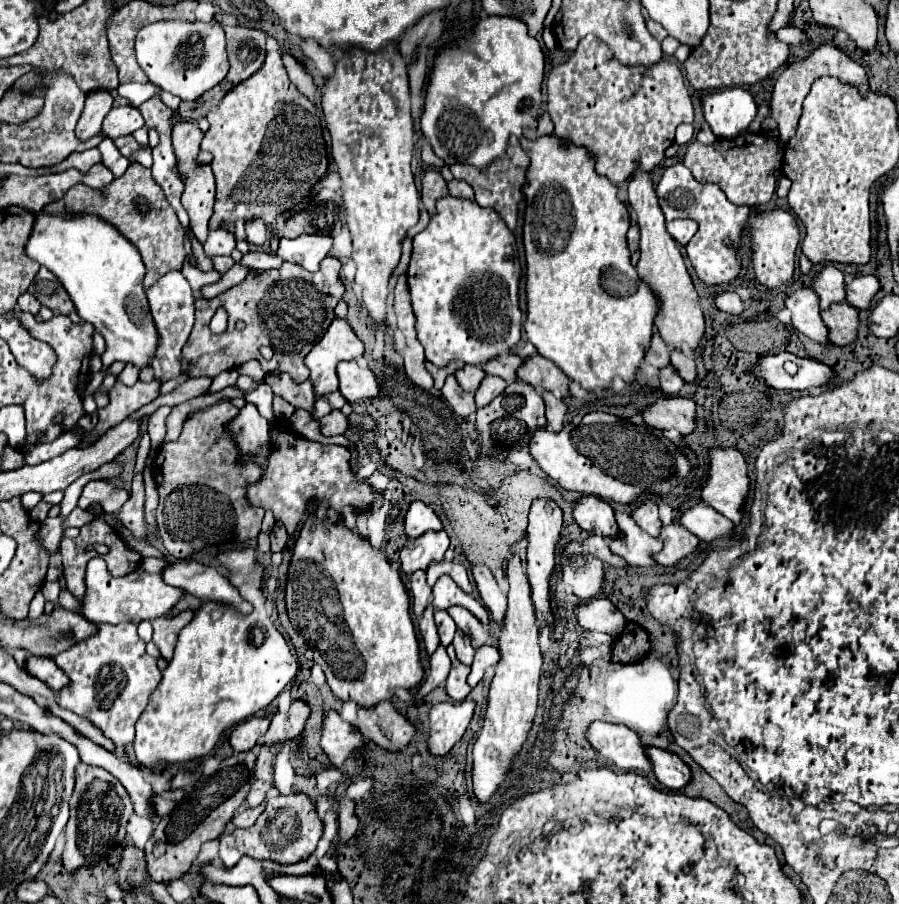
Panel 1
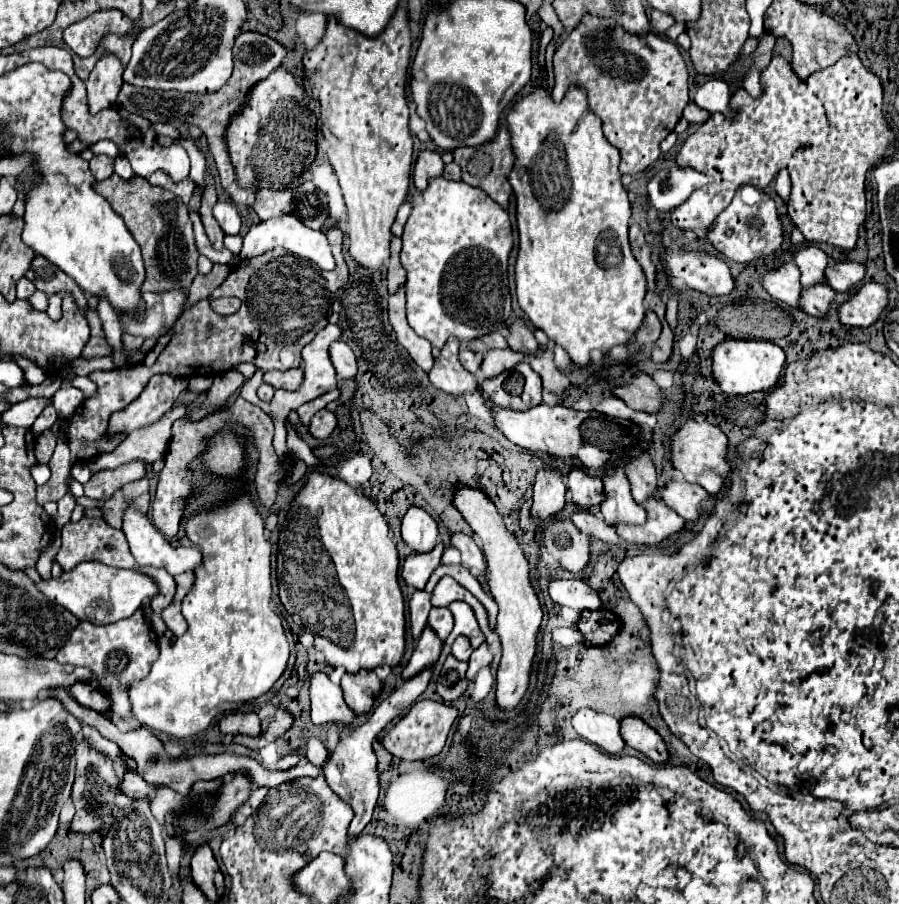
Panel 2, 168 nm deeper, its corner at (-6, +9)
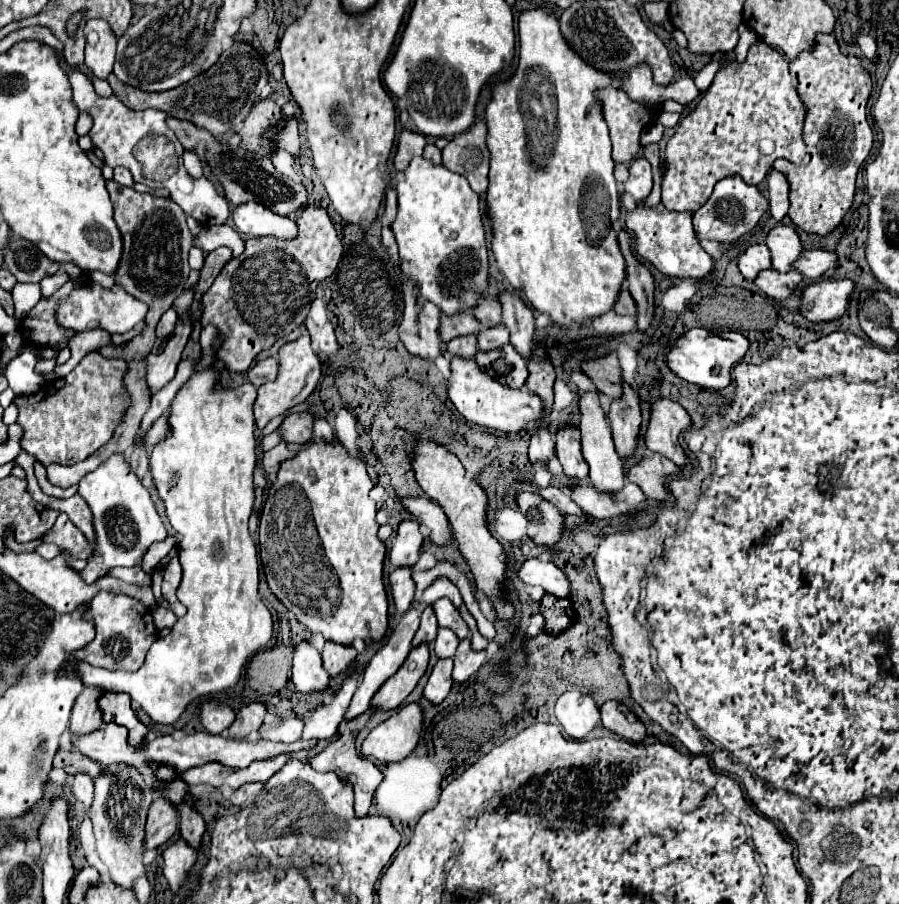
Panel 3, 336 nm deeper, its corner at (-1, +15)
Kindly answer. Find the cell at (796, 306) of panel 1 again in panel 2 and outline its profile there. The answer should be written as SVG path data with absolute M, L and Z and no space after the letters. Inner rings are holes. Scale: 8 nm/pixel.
M786 263L778 271L768 273L762 279L762 285L772 297L780 299L782 303L786 303L794 309L800 309L800 295L804 291L804 287L800 283L800 271L794 263Z

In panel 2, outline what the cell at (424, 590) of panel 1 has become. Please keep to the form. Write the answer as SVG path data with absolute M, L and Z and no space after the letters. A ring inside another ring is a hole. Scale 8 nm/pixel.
M424 589L412 593L412 599L410 599L408 607L410 607L410 633L414 637L418 637L422 633L422 629L426 627L428 613L432 609L430 599L432 599L432 593L428 593Z

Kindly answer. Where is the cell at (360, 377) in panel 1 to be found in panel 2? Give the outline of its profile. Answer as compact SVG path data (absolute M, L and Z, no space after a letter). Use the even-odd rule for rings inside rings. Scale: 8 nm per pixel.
M334 341L330 345L330 359L338 373L338 379L356 379L358 373L356 355L344 341Z

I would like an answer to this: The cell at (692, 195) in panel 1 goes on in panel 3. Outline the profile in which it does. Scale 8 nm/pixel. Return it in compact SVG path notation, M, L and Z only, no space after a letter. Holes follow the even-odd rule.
M637 157L629 165L629 179L625 181L625 191L631 193L637 201L643 201L651 193L651 185L653 185L651 165L647 159Z

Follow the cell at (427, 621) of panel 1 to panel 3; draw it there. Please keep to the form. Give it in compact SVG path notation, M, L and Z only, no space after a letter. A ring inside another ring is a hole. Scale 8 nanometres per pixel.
M423 643L417 649L413 649L405 659L405 663L401 665L401 669L381 685L381 689L373 695L369 709L375 711L397 709L423 677L427 669L427 661L429 661L429 649Z

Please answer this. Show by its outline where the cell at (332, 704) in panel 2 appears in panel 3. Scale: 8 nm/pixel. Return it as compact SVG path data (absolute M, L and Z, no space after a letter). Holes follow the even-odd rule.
M307 639L295 645L293 667L291 667L293 683L301 693L321 693L329 685L329 675L323 669L321 653L313 649Z

